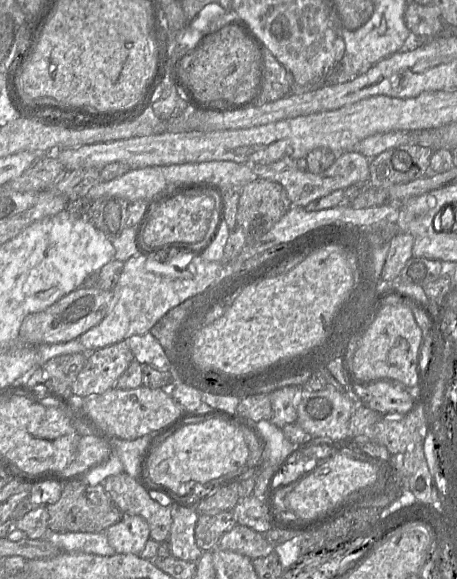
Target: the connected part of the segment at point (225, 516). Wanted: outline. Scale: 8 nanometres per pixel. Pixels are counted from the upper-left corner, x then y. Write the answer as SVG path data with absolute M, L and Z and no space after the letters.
M233 510L201 513L195 526L195 541L202 551L216 549L222 535L237 524Z

